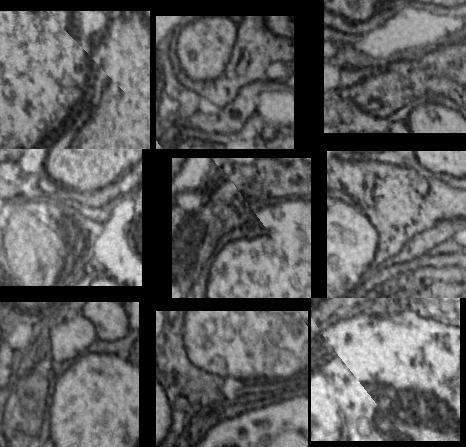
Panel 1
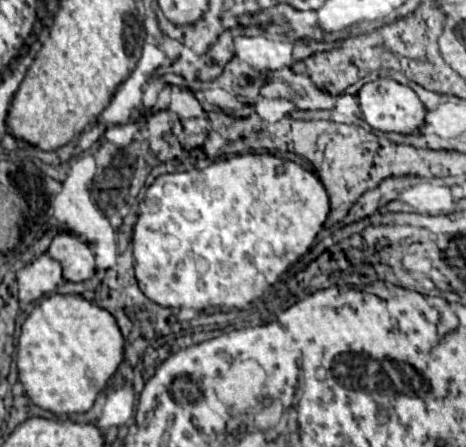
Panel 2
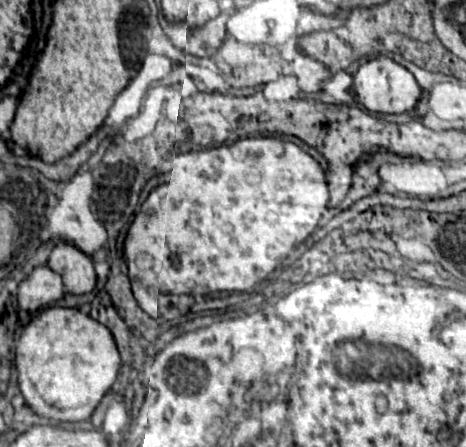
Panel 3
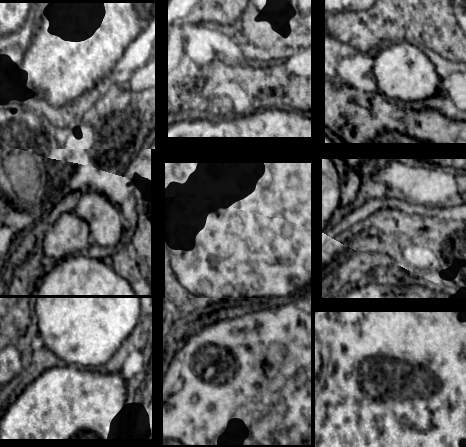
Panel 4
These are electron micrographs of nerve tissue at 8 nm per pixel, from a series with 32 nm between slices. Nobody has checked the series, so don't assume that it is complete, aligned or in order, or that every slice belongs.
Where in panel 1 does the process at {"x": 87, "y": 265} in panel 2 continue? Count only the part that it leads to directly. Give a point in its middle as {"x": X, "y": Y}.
{"x": 111, "y": 319}

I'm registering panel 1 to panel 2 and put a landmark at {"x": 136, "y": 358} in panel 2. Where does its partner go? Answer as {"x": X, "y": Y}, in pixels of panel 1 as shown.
{"x": 181, "y": 426}

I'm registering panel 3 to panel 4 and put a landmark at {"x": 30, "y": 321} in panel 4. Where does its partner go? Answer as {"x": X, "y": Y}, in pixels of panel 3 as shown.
{"x": 10, "y": 379}

